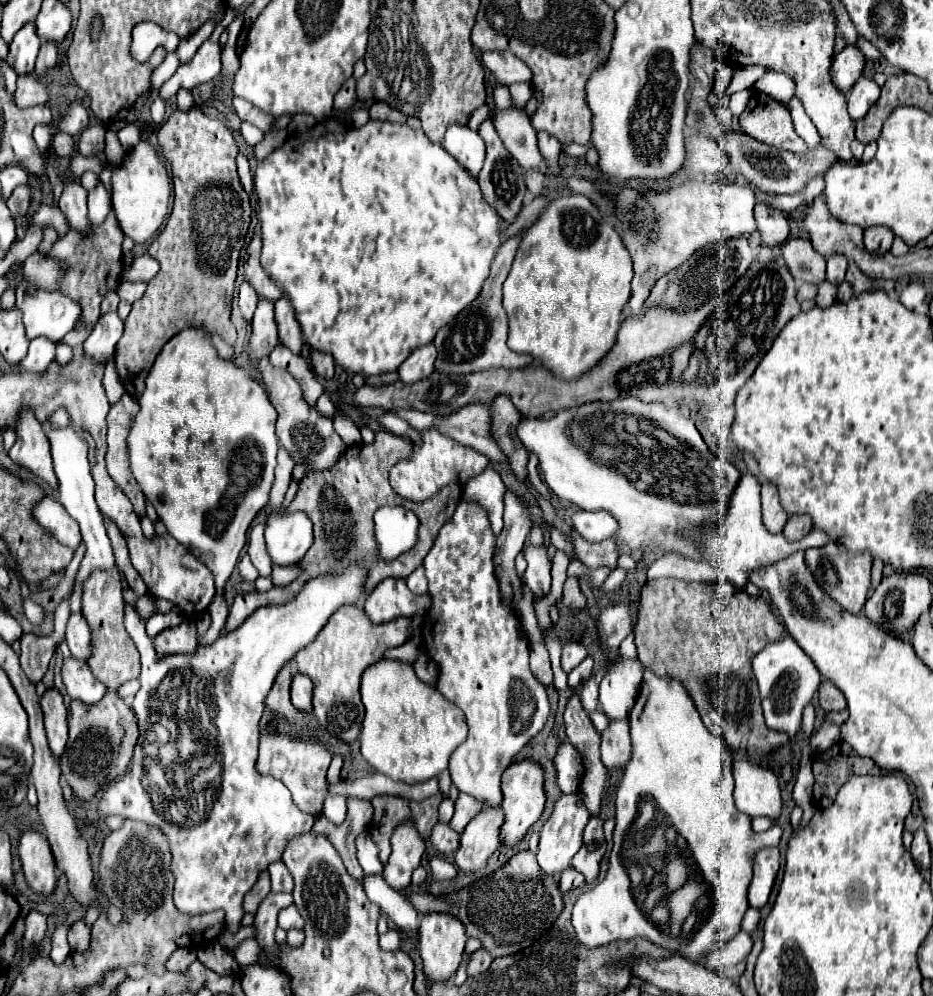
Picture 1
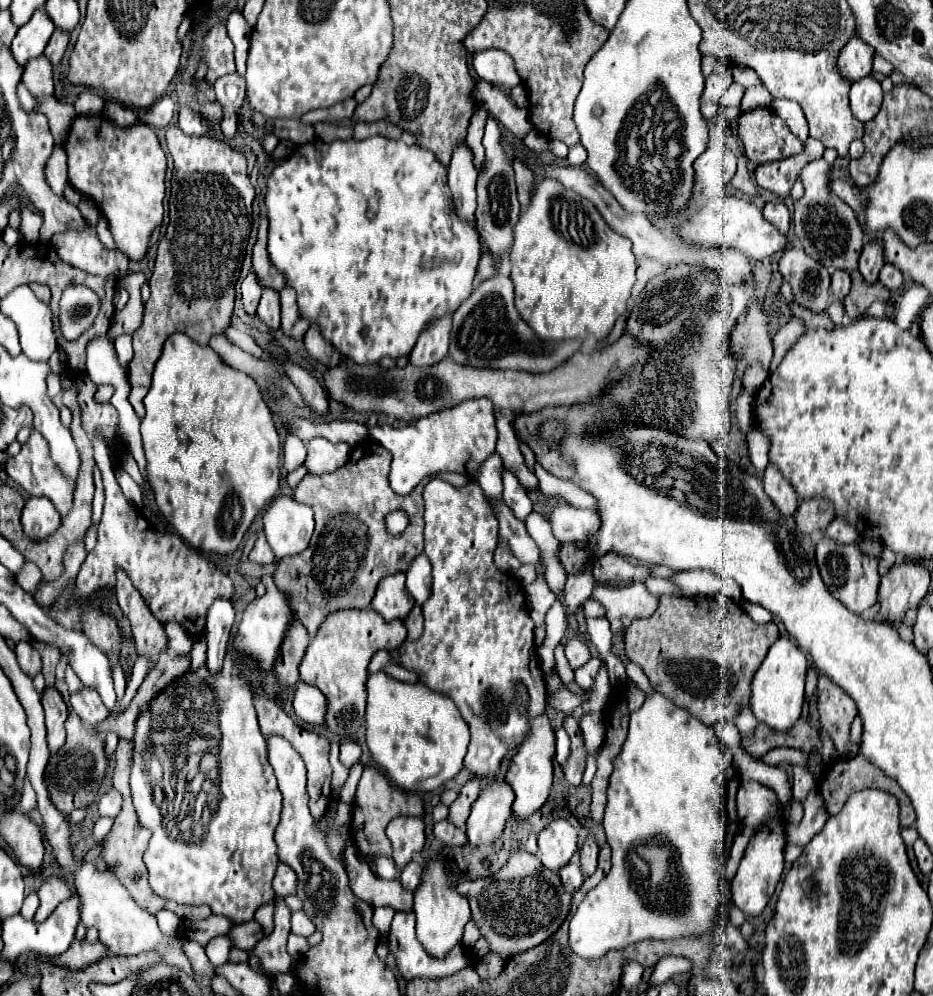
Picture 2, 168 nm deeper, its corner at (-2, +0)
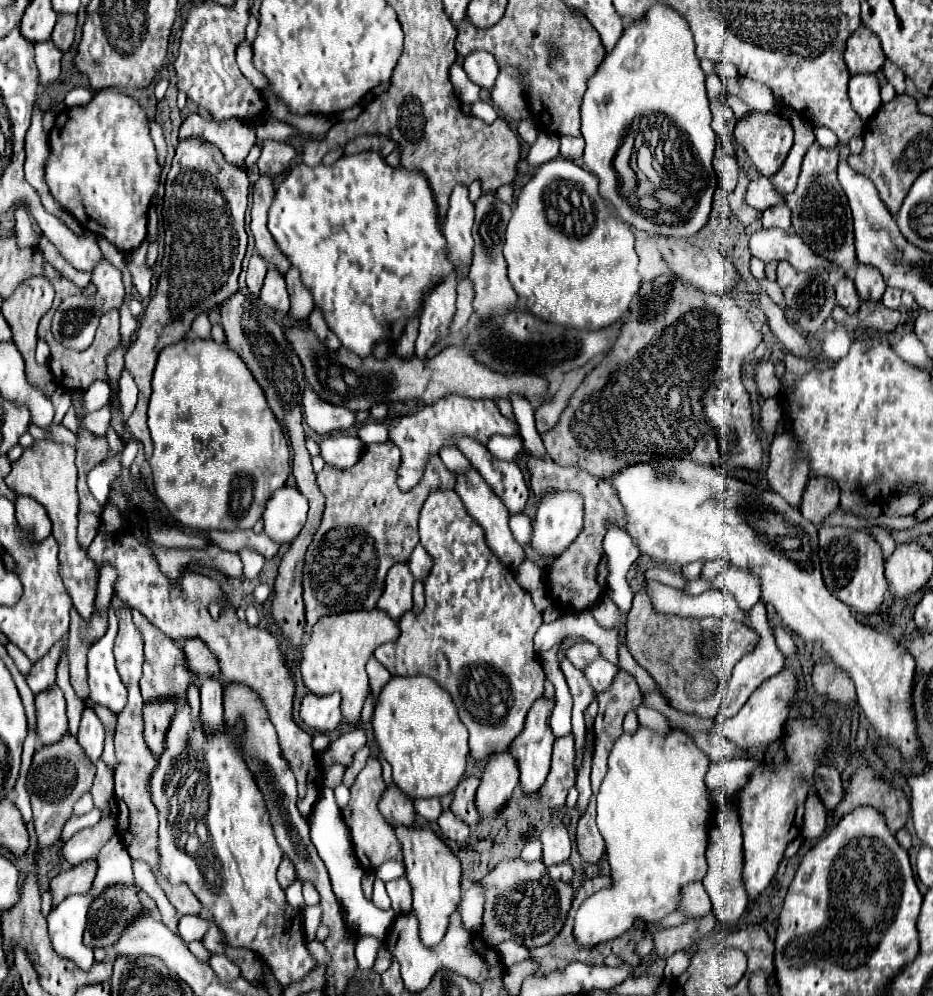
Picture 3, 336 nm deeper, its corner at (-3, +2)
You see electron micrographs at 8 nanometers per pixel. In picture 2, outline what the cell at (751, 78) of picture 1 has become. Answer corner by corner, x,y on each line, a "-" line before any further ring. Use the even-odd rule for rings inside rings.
732,84
726,94
720,98
720,108
728,108
728,106
740,106
740,100
742,100
742,94
744,94
744,88
740,84

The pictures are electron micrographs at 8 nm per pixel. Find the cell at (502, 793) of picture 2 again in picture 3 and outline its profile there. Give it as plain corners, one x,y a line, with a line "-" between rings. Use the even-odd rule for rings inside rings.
509,752
493,754
485,766
475,796
475,808
481,818
493,818
511,798
519,784
519,768

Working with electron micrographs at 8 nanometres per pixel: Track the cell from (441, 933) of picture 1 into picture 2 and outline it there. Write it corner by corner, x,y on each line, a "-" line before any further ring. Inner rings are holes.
430,860
422,868
420,884
414,892
414,914
416,914
416,934
424,950
436,958
444,958
460,940
466,922
470,920
470,906
464,896
460,896
448,882
448,870
442,862

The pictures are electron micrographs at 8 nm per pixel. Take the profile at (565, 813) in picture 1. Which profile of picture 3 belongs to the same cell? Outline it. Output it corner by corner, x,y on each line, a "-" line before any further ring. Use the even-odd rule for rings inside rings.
551,826
545,828
539,836
543,844
543,862
545,866
561,864
569,858
571,854
571,838
565,826

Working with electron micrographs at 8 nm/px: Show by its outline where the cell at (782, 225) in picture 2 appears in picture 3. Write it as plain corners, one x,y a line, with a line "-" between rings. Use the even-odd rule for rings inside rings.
777,204
777,206
765,208
761,218
763,218
765,228
771,228
771,226
777,226
777,228
783,228
783,230
791,228
791,212
789,212
787,204

